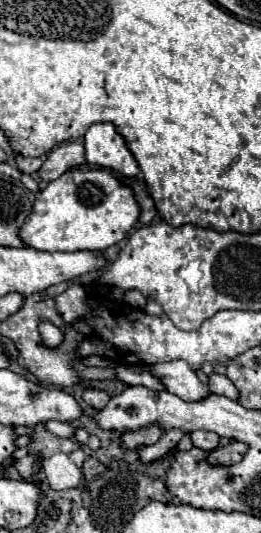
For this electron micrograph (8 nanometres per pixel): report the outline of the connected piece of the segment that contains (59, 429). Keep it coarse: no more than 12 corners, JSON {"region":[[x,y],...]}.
{"region":[[48,420],[46,428],[60,438],[74,438],[74,426]]}

